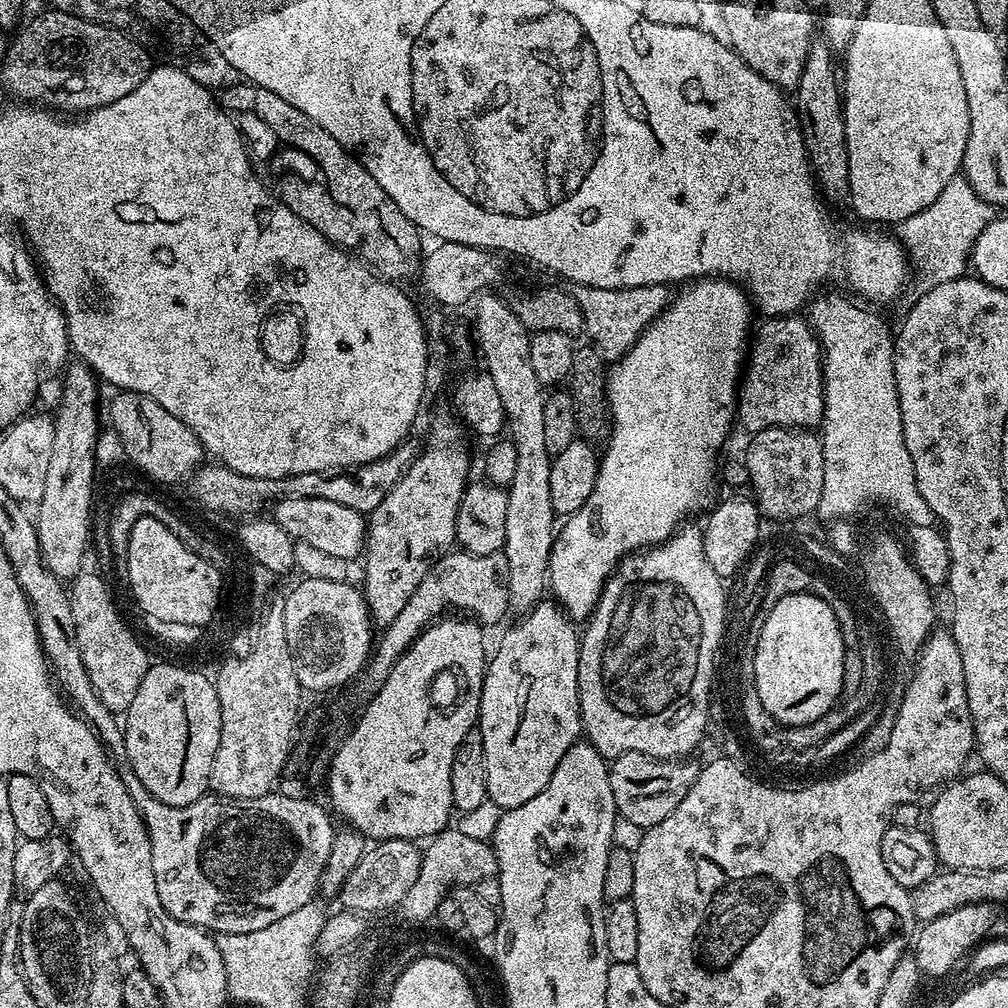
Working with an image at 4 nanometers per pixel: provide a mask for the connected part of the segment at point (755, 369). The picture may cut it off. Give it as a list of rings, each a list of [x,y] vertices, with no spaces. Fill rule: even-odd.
[[[803,315],[770,316],[761,319],[760,329],[755,329],[746,360],[746,371],[738,388],[736,415],[738,424],[748,434],[761,432],[763,428],[807,428],[816,430],[824,422],[824,361],[820,338]]]

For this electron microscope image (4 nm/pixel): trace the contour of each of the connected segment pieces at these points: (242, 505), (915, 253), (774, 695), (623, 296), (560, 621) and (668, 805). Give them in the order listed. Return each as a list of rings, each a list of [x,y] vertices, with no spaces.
[[[408,439],[400,444],[391,454],[382,459],[349,471],[338,472],[327,476],[320,472],[307,472],[306,474],[287,476],[282,479],[254,478],[250,475],[240,475],[232,468],[218,462],[201,465],[192,472],[187,486],[191,498],[198,505],[210,512],[240,516],[248,518],[259,515],[265,504],[273,505],[277,500],[286,497],[327,498],[330,502],[341,503],[342,506],[370,514],[385,498],[385,494],[394,487],[402,474],[411,466],[419,455],[419,443],[415,439]]]
[[[958,174],[946,182],[942,194],[938,194],[926,210],[918,210],[918,214],[895,225],[894,235],[914,265],[914,280],[916,278],[920,283],[919,291],[928,292],[942,282],[965,275],[978,234],[986,230],[986,226],[997,216],[997,205],[978,198],[978,194],[974,194],[974,186],[970,186],[964,175]]]
[[[809,593],[782,598],[760,629],[754,671],[756,696],[779,724],[803,726],[837,707],[844,687],[844,643],[835,612]]]
[[[585,284],[573,287],[572,296],[580,303],[582,318],[584,319],[583,335],[589,336],[591,343],[601,353],[613,352],[613,357],[619,358],[630,350],[630,346],[645,332],[656,319],[664,313],[670,303],[670,288],[666,284],[654,286],[630,286],[629,288],[603,288],[602,286],[586,286]]]
[[[552,598],[539,600],[517,620],[520,621],[501,638],[496,653],[493,656],[491,653],[490,666],[485,667],[478,721],[488,799],[502,810],[523,809],[534,794],[542,794],[546,782],[554,778],[554,770],[558,770],[558,762],[562,762],[566,750],[577,744],[582,736],[578,690],[580,636],[577,625]]]
[[[623,752],[609,763],[610,794],[614,794],[614,806],[619,819],[634,822],[642,829],[653,828],[662,818],[678,810],[678,802],[686,798],[690,786],[694,786],[701,765],[691,764],[691,759],[659,760],[650,754]]]

